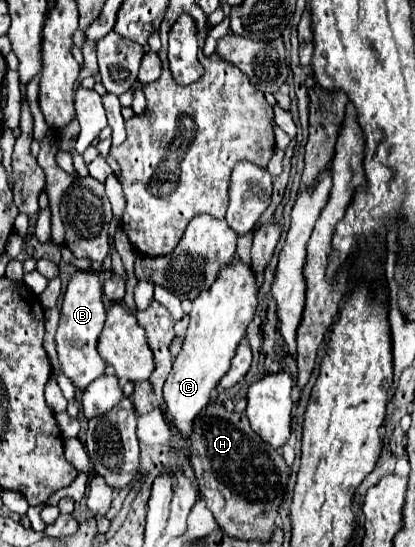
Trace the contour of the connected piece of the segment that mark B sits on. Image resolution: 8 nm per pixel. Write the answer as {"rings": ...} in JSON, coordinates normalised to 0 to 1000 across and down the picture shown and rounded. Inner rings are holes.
{"rings":[[[186,495],[152,539],[147,558],[147,587],[137,598],[137,645],[147,678],[176,697],[186,711],[205,711],[224,693],[248,686],[253,664],[234,645],[234,616],[253,590],[253,561],[248,561],[248,517],[263,510],[263,499],[224,499],[224,495]]]}

